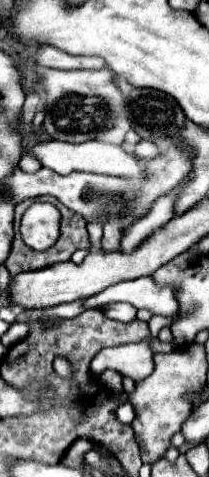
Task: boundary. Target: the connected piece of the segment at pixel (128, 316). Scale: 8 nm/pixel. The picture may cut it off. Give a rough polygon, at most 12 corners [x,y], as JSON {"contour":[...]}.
{"contour":[[115,302],[101,308],[105,316],[131,322],[137,308],[127,302]]}

